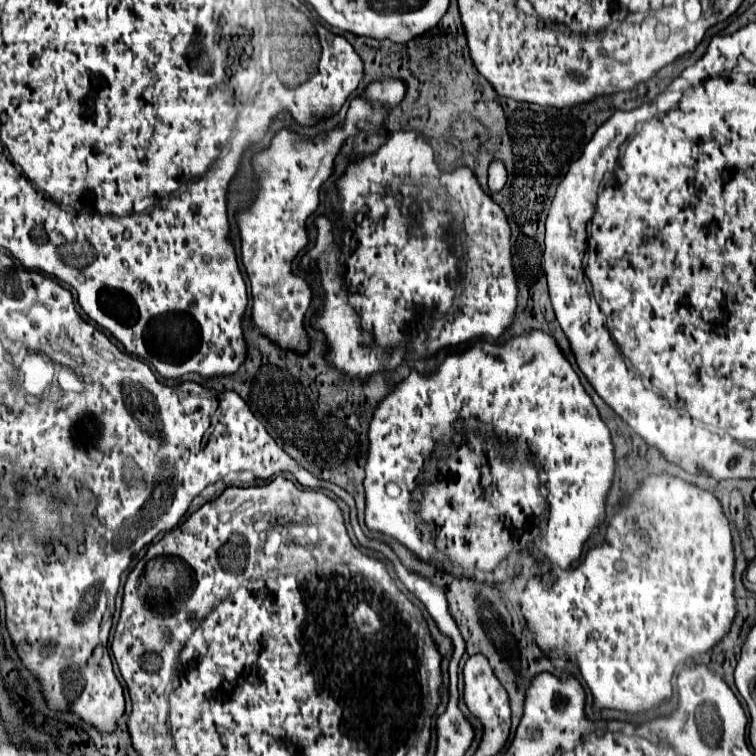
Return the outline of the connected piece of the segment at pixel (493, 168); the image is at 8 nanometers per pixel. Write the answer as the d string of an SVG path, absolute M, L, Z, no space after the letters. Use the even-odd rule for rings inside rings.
M494 159L490 163L490 171L488 171L488 187L492 191L500 191L504 185L506 185L506 165L500 161L500 159Z

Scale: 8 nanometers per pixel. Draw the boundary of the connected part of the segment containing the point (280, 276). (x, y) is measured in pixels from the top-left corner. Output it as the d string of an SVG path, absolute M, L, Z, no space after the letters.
M398 79L374 81L362 99L350 103L346 123L330 135L320 135L318 139L306 139L280 131L272 147L254 157L254 167L260 177L260 193L252 209L238 213L238 227L242 239L242 263L250 277L254 309L252 319L256 329L268 335L282 349L292 349L306 353L308 337L302 327L304 315L310 305L310 287L308 283L292 275L292 259L300 249L306 247L306 219L318 207L318 191L322 183L332 175L334 157L338 155L342 141L356 135L356 125L370 131L384 133L384 115L386 107L394 107L404 99L406 87Z

